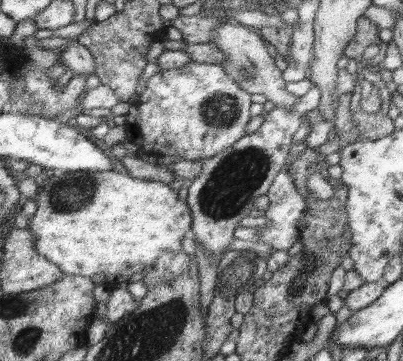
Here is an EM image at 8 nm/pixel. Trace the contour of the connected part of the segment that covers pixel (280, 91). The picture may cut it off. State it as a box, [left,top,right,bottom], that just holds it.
[211,22,300,109]

